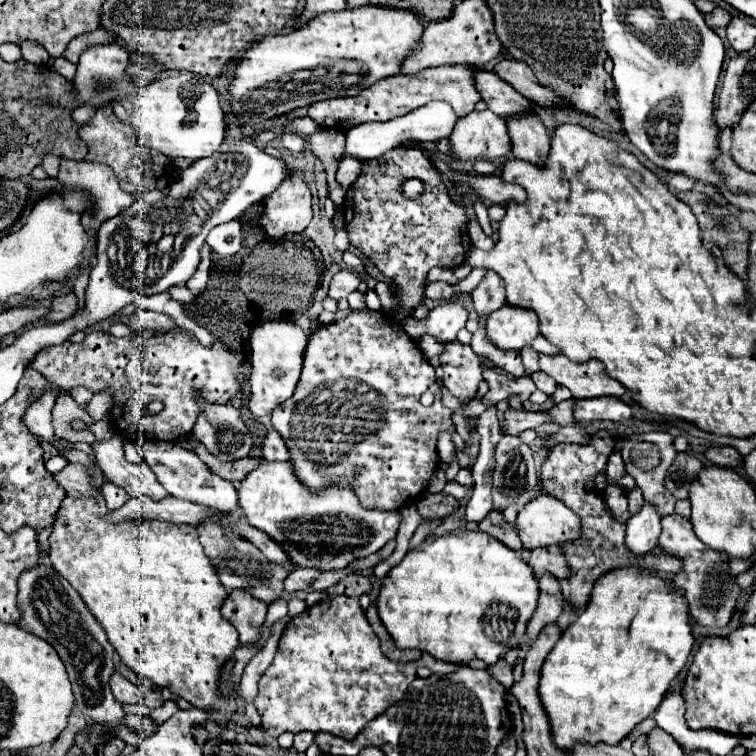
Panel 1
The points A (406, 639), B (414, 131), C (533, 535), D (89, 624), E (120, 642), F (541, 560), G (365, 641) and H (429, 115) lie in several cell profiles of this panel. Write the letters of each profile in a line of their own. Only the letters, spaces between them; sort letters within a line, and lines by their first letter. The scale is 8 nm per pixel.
A
B H
C
D
E
F
G

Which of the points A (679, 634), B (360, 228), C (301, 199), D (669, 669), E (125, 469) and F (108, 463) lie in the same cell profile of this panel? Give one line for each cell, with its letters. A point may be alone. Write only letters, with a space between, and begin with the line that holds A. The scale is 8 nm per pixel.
A D
B
C
E F

